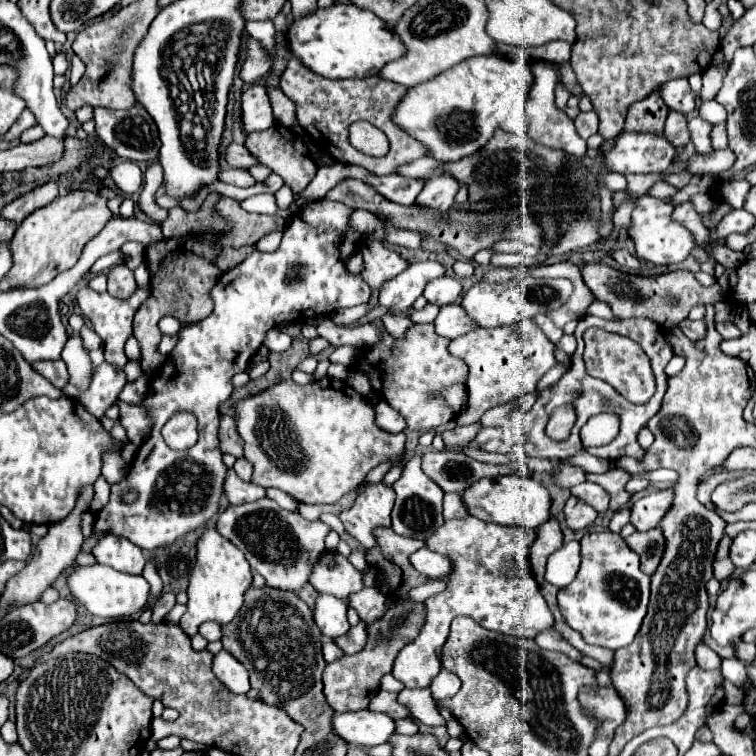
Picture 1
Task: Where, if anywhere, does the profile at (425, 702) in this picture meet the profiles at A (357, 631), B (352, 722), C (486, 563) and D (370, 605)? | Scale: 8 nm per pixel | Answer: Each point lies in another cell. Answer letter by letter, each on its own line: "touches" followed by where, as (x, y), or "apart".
A: apart
B: apart
C: touches (415, 688)
D: apart

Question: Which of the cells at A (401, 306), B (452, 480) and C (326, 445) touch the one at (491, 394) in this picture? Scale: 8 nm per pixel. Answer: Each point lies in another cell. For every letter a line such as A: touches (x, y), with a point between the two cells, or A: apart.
A: apart
B: apart
C: apart

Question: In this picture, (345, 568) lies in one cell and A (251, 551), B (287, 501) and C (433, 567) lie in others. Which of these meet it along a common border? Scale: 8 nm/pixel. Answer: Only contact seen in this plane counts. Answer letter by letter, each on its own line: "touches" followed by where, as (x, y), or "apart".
A: touches (313, 564)
B: apart
C: apart

